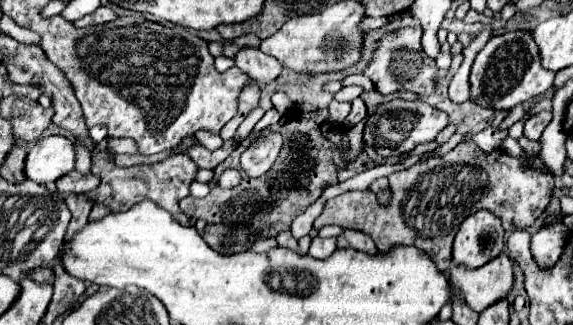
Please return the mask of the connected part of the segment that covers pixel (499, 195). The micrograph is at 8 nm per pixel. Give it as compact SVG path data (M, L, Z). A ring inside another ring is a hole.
M458 144L454 150L450 150L444 156L426 158L402 172L390 174L390 188L392 188L392 198L386 208L376 202L376 194L370 190L364 190L364 192L350 190L346 194L330 198L326 202L324 212L316 218L314 228L320 230L322 226L338 224L342 228L366 232L376 242L376 246L382 254L390 252L392 250L390 246L416 246L432 258L432 262L438 266L438 270L442 274L446 274L452 264L454 234L458 232L458 226L462 224L462 220L466 216L470 216L478 210L490 210L498 218L502 218L502 226L506 232L526 230L544 214L544 210L550 202L552 174L530 168L520 158L510 158L504 150L494 150L492 154L484 154L476 144Z

